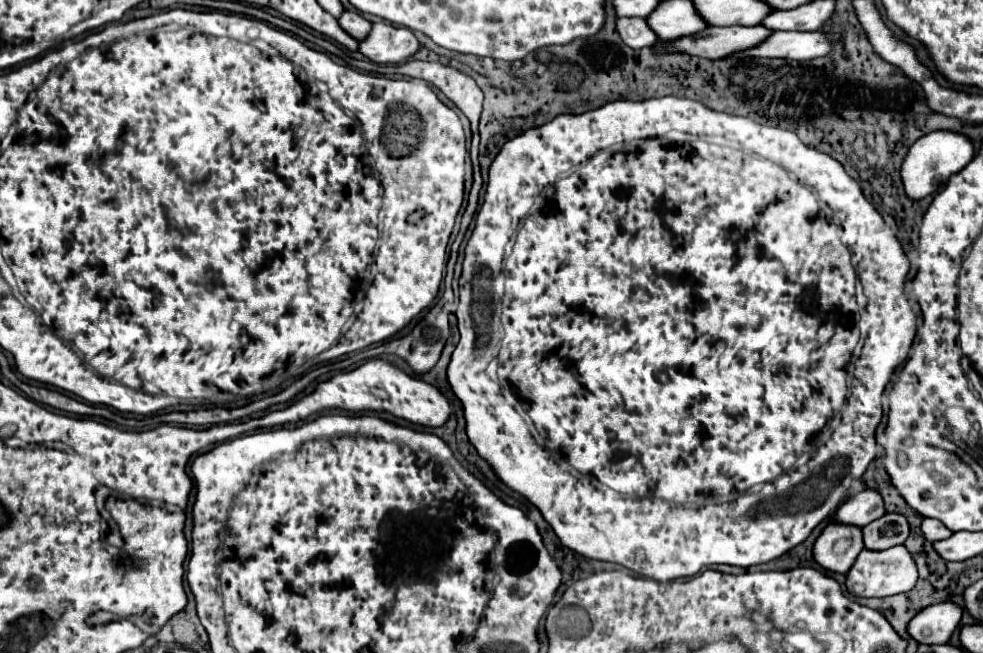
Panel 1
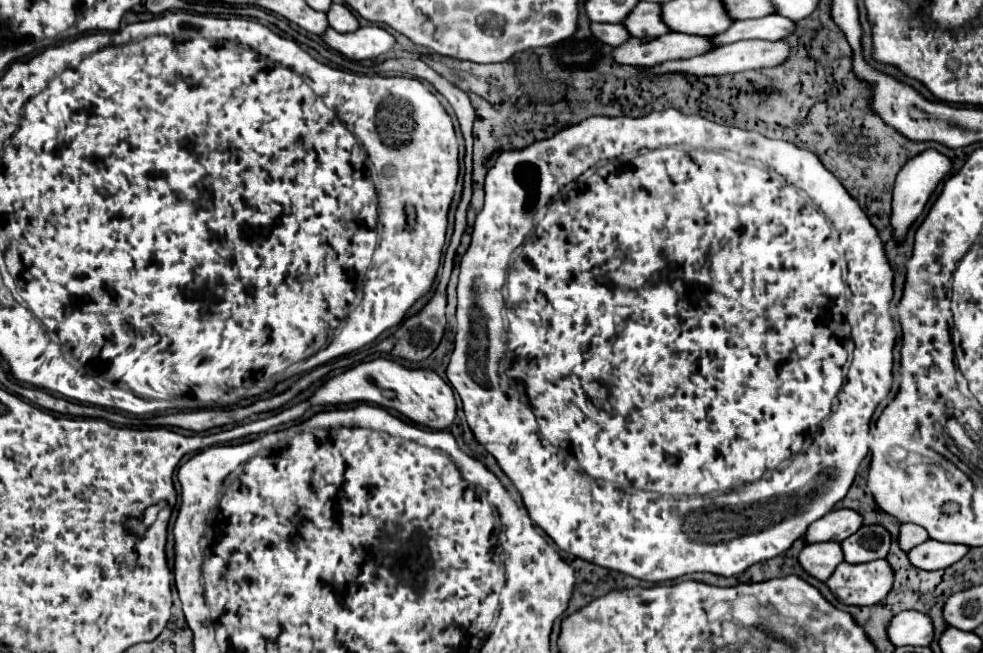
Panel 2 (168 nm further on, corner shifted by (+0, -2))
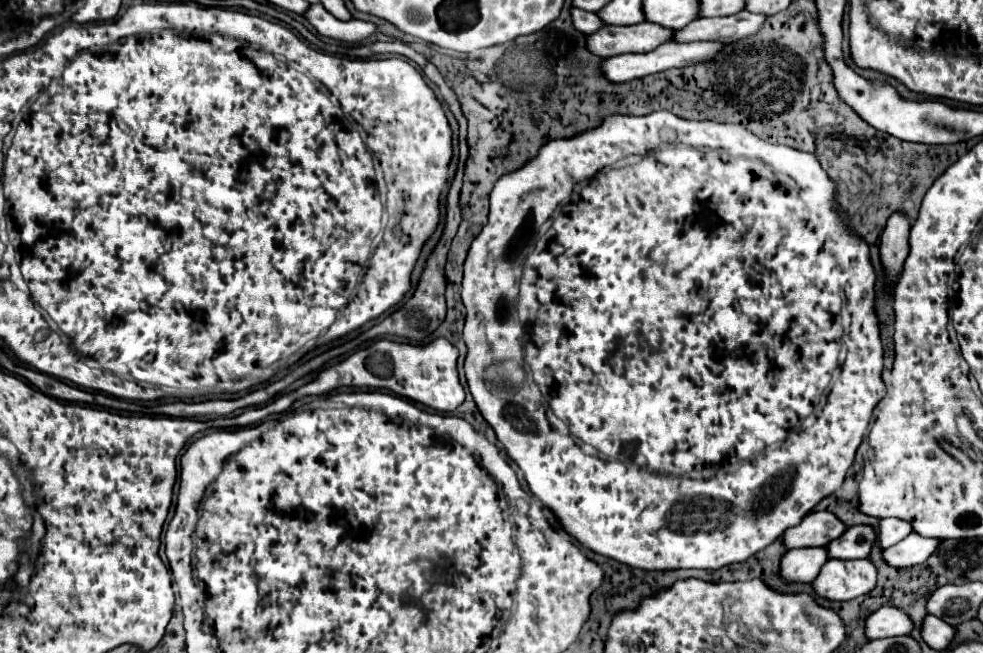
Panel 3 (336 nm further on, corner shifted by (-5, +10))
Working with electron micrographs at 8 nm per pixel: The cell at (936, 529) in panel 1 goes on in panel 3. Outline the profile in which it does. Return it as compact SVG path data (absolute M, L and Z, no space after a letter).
M884 519L876 527L876 537L878 537L876 545L882 549L888 549L890 545L908 537L910 533L912 533L912 527L908 527L908 523L904 523L902 519Z

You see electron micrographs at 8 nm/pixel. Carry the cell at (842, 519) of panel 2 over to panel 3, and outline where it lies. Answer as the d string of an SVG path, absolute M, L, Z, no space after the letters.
M820 511L806 515L796 527L784 531L782 543L788 551L802 547L824 547L830 541L838 539L844 531L846 527L836 515L828 511Z

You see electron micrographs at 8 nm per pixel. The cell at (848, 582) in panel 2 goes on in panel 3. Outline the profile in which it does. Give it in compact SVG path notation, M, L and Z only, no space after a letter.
M830 559L812 581L818 597L828 601L850 601L866 595L876 585L876 567L868 559L838 561Z

